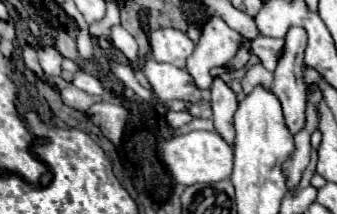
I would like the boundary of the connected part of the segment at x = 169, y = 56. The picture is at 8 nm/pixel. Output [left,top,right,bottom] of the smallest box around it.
[150,28,194,68]

